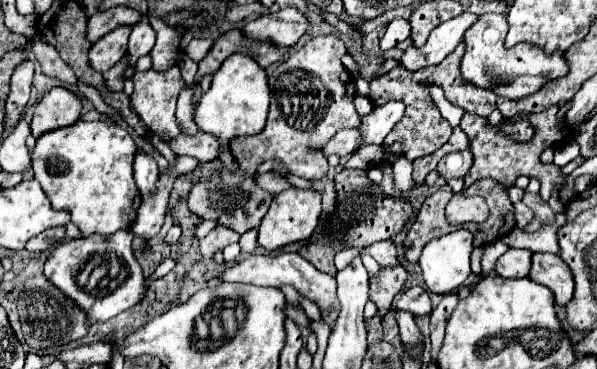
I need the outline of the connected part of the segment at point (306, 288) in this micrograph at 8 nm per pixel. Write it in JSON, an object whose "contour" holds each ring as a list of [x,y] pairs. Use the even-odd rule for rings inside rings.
{"contour":[[[282,253],[278,257],[272,255],[250,255],[246,261],[230,267],[224,275],[224,281],[232,283],[252,283],[260,287],[282,287],[282,285],[292,285],[300,295],[306,299],[318,303],[322,309],[330,309],[330,305],[336,301],[336,277],[318,271],[312,263],[308,263],[304,257],[298,253]]]}

